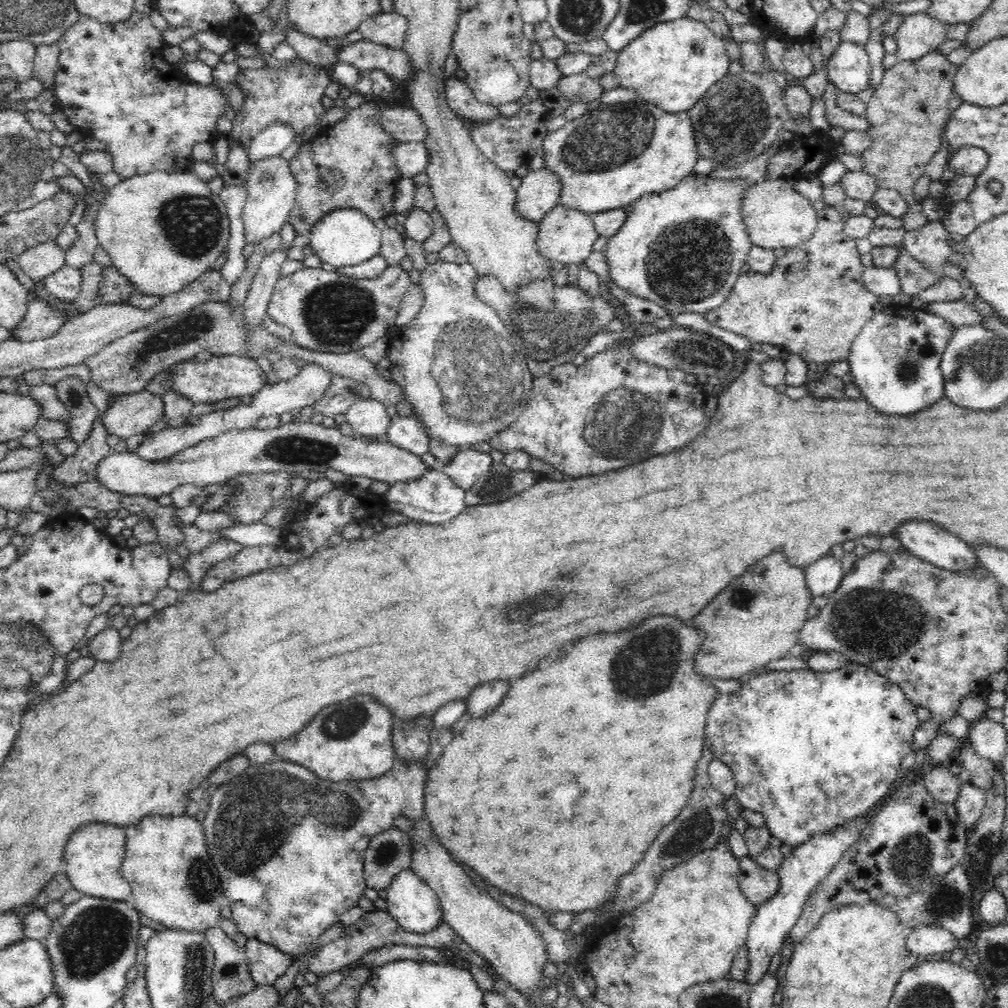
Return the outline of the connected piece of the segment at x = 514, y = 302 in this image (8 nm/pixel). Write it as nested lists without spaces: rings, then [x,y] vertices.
[[[484,275],[475,278],[475,291],[478,298],[504,320],[514,342],[522,348],[532,377],[542,376],[559,364],[581,360],[582,349],[590,338],[623,315],[622,307],[615,304],[605,289],[598,292],[598,296],[590,296],[575,282],[558,287],[552,279],[538,279],[512,293],[504,289],[498,277]]]

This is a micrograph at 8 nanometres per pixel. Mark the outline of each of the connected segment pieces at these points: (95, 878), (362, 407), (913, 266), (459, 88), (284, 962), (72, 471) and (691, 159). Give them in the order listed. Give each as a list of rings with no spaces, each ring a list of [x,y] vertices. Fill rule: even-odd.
[[[96,822],[77,828],[67,842],[61,871],[68,875],[73,888],[82,896],[124,901],[131,893],[130,883],[121,873],[126,842],[125,827],[115,824]]]
[[[372,398],[356,401],[345,414],[352,434],[361,434],[369,440],[384,440],[391,422],[386,407],[383,402]]]
[[[903,244],[898,246],[898,249],[898,256],[893,267],[900,279],[902,293],[910,294],[915,298],[922,290],[930,288],[937,281],[940,282],[942,279],[940,273],[928,271],[928,267],[908,254]]]
[[[445,80],[448,107],[467,122],[488,122],[501,114],[499,107],[480,102],[464,80]]]
[[[247,939],[244,951],[252,979],[258,986],[274,985],[294,961],[280,949],[256,939]]]
[[[101,415],[94,424],[94,429],[74,456],[68,456],[58,468],[52,472],[52,480],[66,485],[77,486],[78,482],[95,480],[96,468],[100,460],[112,453],[112,448],[107,444],[109,433],[102,423]]]
[[[642,99],[632,100],[632,102],[618,102],[616,104],[600,104],[597,108],[587,110],[582,116],[575,118],[571,121],[566,121],[560,129],[550,131],[543,140],[541,146],[543,150],[544,166],[550,172],[558,175],[561,182],[561,195],[559,204],[566,208],[575,208],[581,210],[586,214],[594,215],[604,210],[612,210],[614,208],[622,209],[626,204],[632,205],[641,196],[664,192],[670,188],[674,188],[676,184],[682,182],[686,176],[692,173],[694,165],[698,162],[699,156],[697,151],[697,142],[694,136],[691,116],[688,111],[670,113],[646,102]]]

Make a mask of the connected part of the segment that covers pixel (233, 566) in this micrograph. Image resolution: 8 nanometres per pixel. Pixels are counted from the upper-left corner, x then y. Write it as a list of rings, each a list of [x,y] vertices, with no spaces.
[[[275,546],[244,547],[236,556],[214,564],[202,578],[197,589],[214,592],[223,584],[281,566],[280,554]]]

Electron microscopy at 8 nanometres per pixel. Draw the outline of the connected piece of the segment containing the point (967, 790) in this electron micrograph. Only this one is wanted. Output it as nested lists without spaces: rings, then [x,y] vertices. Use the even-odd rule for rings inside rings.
[[[971,782],[961,785],[958,798],[955,800],[954,805],[956,807],[959,820],[966,825],[966,830],[974,830],[974,826],[980,822],[980,816],[982,816],[982,810],[986,804],[986,791]]]

